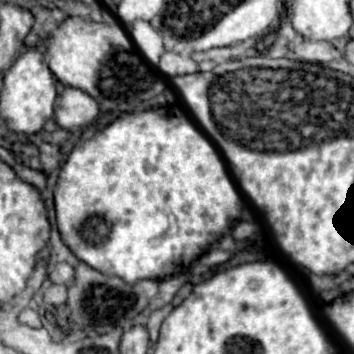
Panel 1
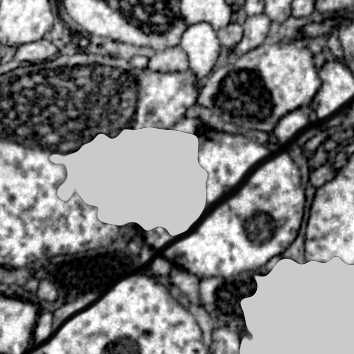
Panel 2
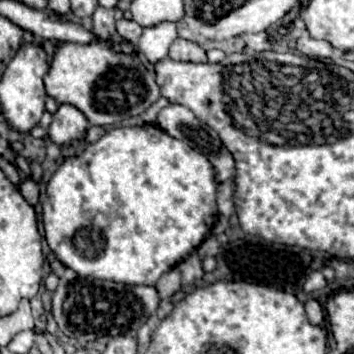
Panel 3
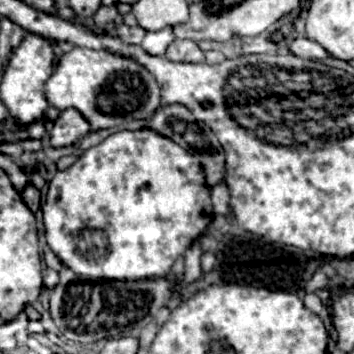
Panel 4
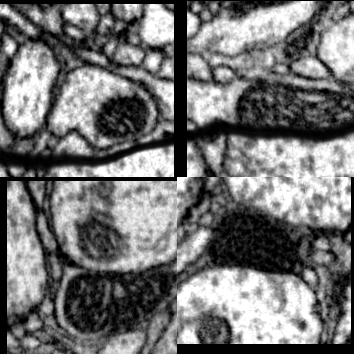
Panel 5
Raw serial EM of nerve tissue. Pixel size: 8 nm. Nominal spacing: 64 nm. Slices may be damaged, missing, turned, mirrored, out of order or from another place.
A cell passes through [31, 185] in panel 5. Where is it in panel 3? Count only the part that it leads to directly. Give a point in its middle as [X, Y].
[29, 188]

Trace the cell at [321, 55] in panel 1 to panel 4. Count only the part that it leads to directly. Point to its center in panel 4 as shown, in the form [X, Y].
[301, 48]

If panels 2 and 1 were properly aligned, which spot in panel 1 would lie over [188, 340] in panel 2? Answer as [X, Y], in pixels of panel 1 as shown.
[172, 339]

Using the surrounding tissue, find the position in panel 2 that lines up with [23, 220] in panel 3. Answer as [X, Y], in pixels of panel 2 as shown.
[323, 210]

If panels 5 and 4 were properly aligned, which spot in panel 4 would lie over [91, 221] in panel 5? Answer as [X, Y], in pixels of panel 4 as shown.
[85, 228]

